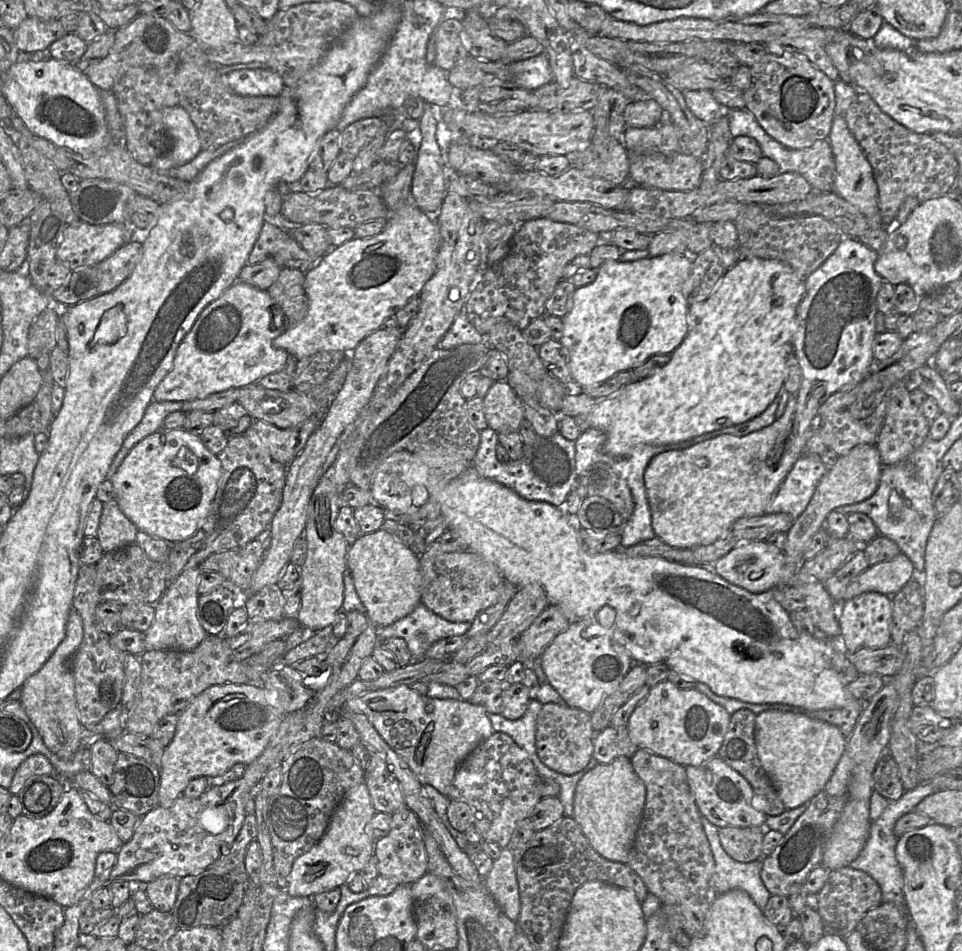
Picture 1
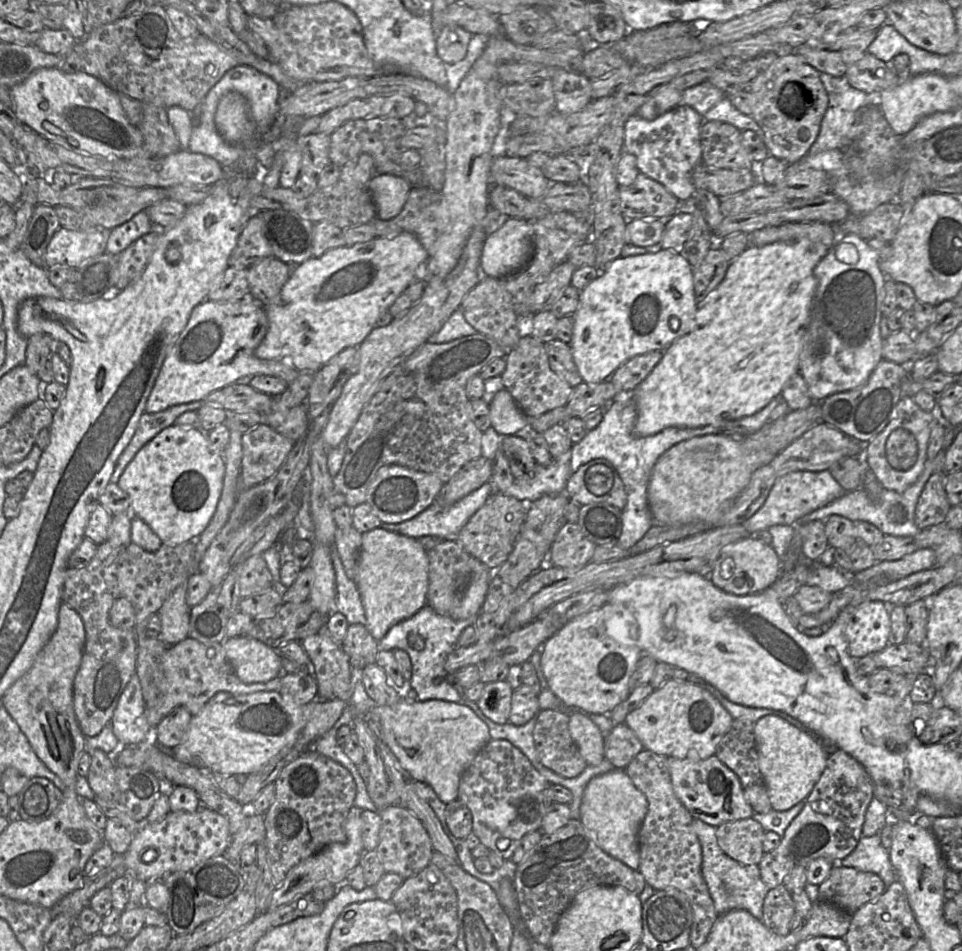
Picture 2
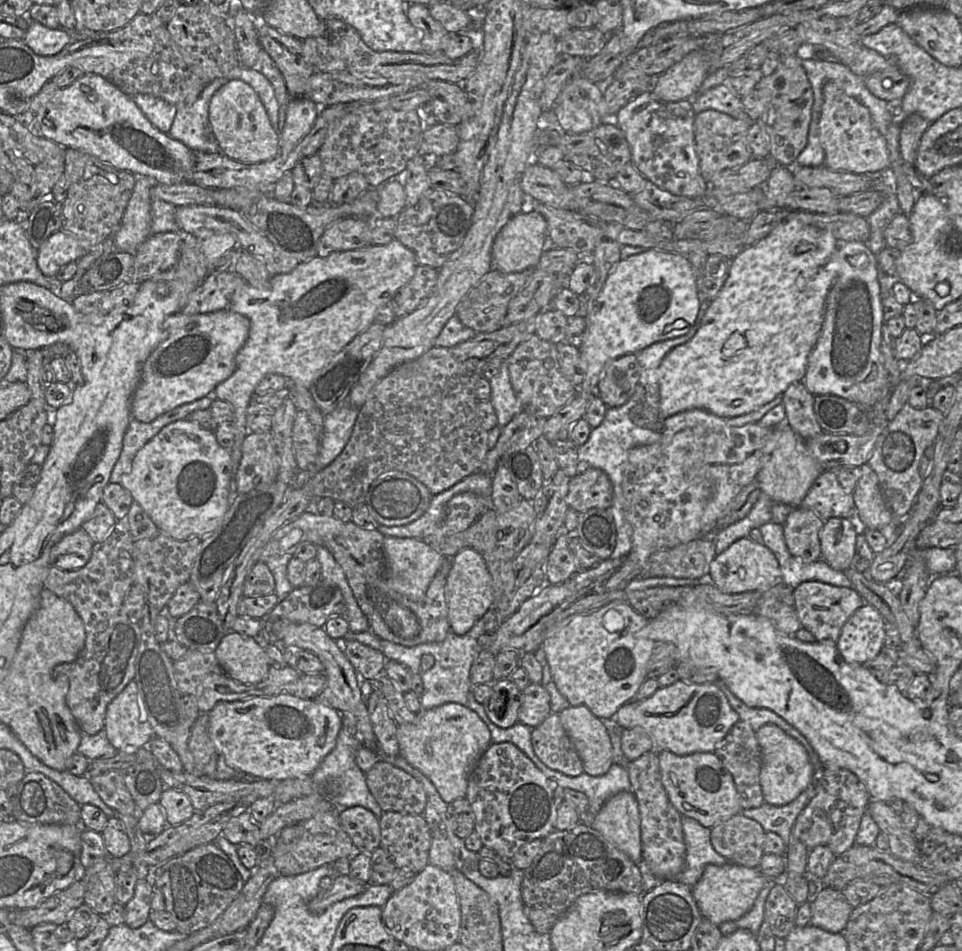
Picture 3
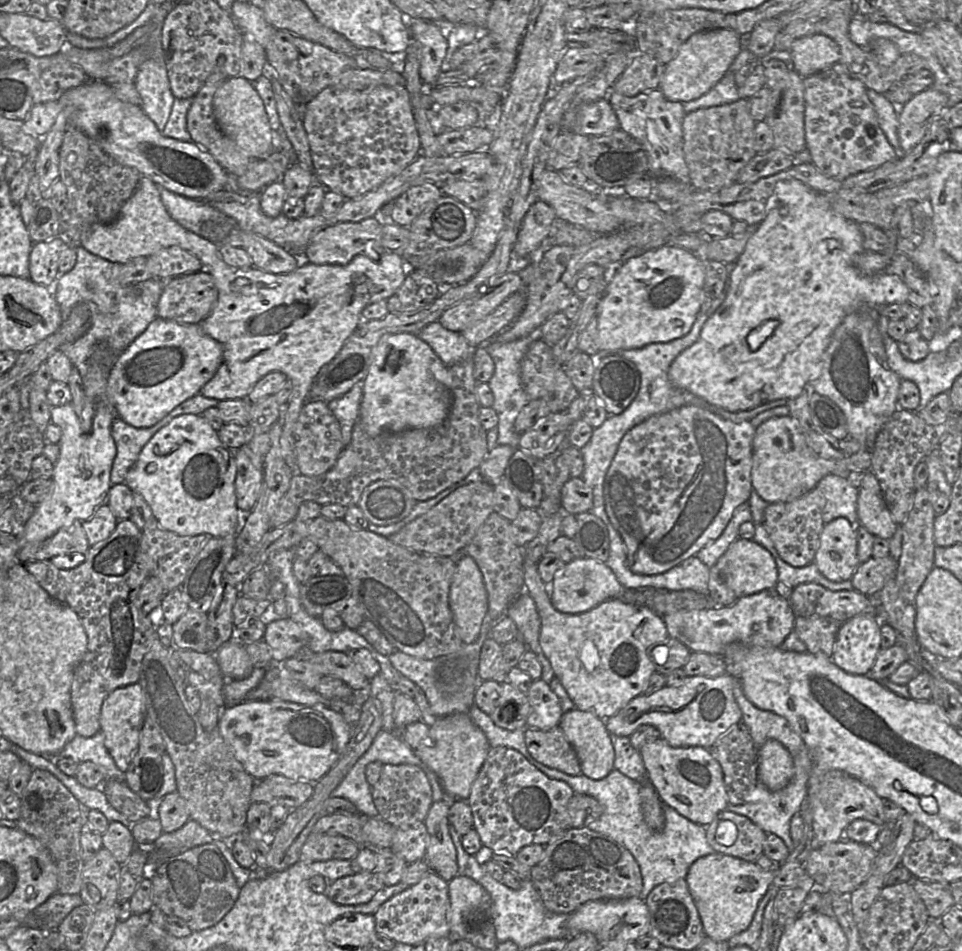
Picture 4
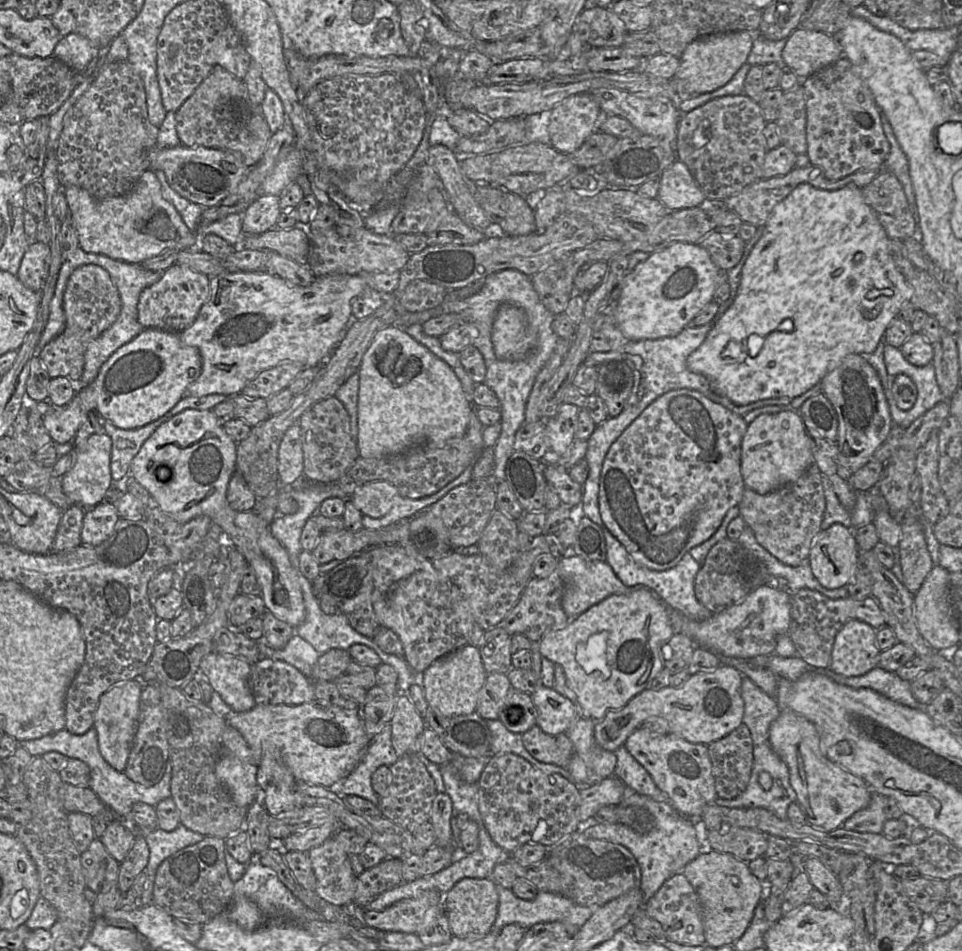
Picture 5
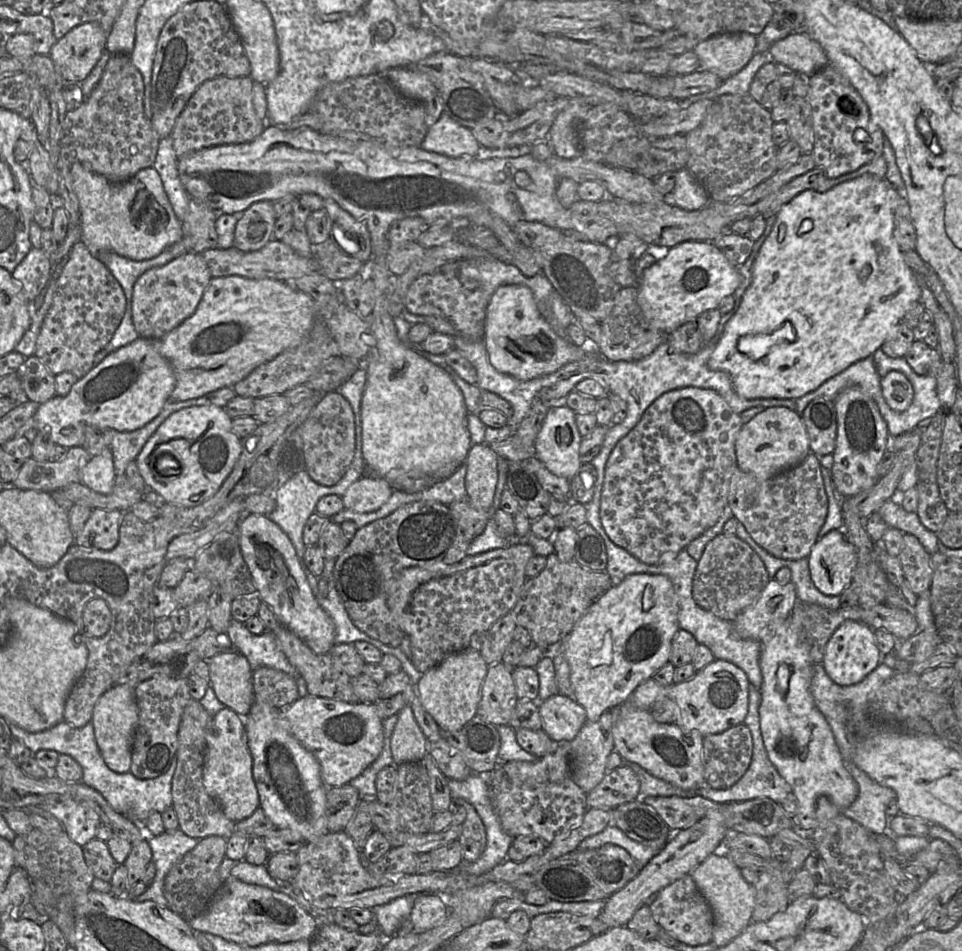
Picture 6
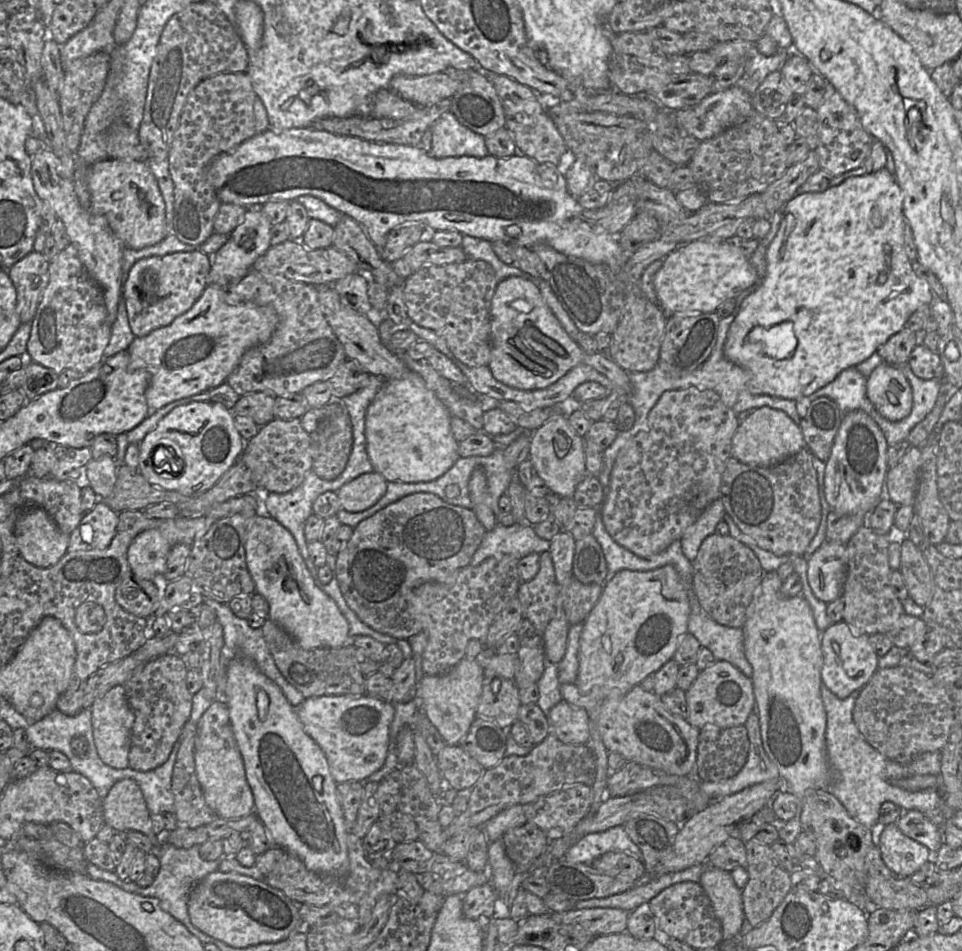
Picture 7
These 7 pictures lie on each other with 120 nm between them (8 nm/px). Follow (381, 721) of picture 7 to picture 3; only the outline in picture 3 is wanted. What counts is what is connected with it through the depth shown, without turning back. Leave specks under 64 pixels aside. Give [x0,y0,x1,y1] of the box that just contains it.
[208,694,342,780]

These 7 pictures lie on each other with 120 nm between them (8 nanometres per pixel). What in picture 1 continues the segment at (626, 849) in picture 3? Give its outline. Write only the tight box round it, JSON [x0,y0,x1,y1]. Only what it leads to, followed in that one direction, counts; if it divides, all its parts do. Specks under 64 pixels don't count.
[572,756,645,864]

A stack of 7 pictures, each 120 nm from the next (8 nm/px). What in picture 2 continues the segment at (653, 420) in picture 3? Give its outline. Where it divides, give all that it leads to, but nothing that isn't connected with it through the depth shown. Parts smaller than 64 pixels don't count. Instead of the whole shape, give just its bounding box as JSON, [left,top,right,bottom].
[571,393,781,549]

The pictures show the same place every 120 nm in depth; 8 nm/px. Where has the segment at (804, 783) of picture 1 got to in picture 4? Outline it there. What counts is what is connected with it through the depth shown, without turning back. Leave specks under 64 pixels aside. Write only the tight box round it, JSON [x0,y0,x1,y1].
[758,740,793,791]

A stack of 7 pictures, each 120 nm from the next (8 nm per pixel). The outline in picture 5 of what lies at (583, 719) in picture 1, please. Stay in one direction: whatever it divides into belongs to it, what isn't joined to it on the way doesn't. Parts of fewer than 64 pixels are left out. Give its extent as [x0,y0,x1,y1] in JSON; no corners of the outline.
[521,725,574,768]

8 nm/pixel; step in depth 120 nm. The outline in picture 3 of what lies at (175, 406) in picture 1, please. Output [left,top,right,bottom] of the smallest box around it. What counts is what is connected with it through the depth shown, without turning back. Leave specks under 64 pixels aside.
[109,396,212,484]

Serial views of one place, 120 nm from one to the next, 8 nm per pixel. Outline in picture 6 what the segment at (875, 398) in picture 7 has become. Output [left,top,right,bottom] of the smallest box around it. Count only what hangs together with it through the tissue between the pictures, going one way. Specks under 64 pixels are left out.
[881,371,913,412]

